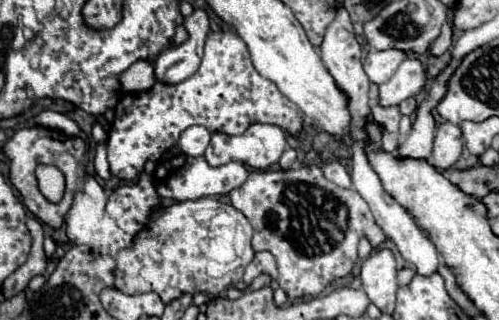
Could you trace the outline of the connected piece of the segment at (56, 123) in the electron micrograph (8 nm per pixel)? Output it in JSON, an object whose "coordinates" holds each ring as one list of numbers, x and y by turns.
{"coordinates":[[50,110,38,114,38,116,36,116,36,124,44,126,44,128,62,130,62,132,68,134,68,136,78,136,78,132,80,132,78,126,76,126,76,122,72,122,68,116,58,114,58,112,50,112]]}

